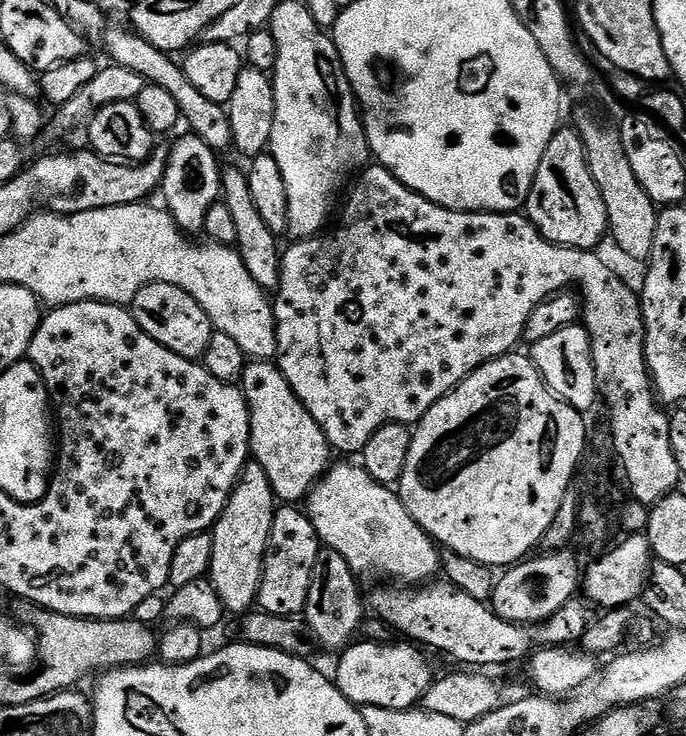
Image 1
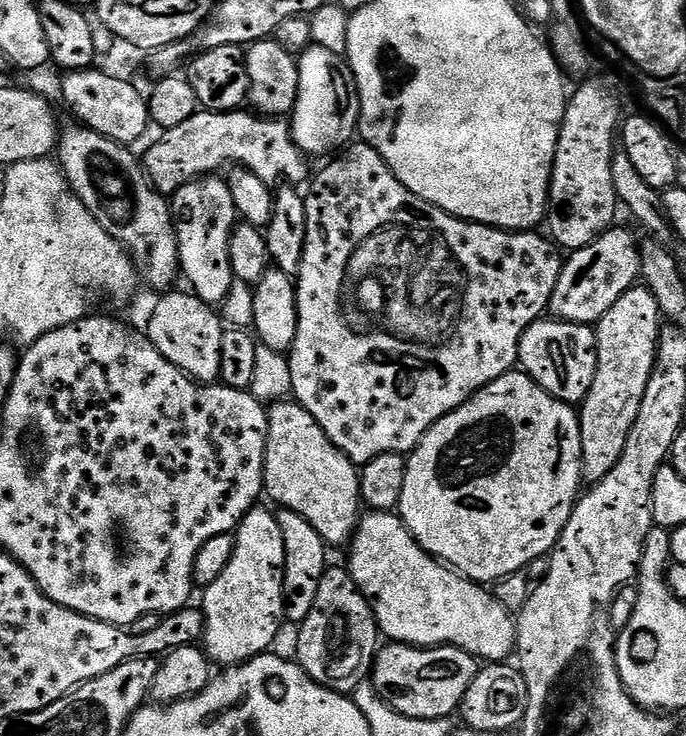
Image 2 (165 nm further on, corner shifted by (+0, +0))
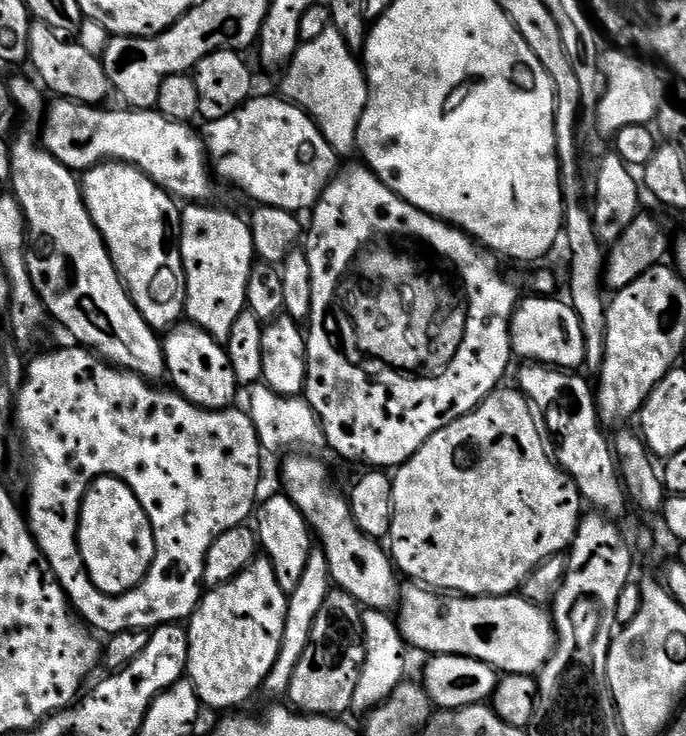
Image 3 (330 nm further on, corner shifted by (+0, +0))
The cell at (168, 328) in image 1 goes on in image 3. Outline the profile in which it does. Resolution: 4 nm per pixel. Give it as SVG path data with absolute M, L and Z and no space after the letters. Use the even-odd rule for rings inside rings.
M181 322L175 328L167 329L162 340L164 346L164 367L171 387L200 408L230 408L237 403L238 385L234 378L234 366L230 366L225 345L214 339L197 324Z

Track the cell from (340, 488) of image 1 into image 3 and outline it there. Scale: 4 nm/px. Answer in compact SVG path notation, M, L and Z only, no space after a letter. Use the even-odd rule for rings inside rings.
M408 582L400 589L400 602L398 605L398 623L400 633L408 641L413 649L425 648L428 654L432 656L465 656L474 658L489 664L500 674L538 674L544 669L545 662L552 657L554 651L554 625L551 615L541 605L531 604L529 600L524 599L523 595L513 594L511 596L461 596L459 594L441 594L439 591L423 587L415 582Z

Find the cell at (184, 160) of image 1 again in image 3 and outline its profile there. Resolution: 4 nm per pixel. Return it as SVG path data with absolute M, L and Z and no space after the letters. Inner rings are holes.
M192 202L180 214L180 253L186 274L184 315L206 334L227 342L238 314L247 309L246 288L257 254L248 220L212 206L208 202Z

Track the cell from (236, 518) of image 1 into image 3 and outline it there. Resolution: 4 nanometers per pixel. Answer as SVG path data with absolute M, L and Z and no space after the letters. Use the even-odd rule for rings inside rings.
M258 558L247 568L242 574L238 574L238 578L234 578L229 584L223 584L217 588L205 591L200 597L200 604L195 612L192 613L187 621L188 630L188 670L187 679L191 680L192 685L198 690L198 698L201 705L205 709L208 708L228 708L224 710L240 710L244 703L251 698L257 691L258 693L264 687L264 680L270 674L270 670L274 666L274 662L278 658L278 650L282 646L282 630L286 630L286 610L288 609L289 593L282 590L282 586L278 586L278 578L274 578L274 566L267 558Z

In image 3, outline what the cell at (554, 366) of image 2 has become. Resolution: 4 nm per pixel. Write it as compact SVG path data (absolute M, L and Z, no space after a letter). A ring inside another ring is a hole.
M529 295L529 300L521 299L512 315L512 325L508 333L512 339L512 351L521 361L547 364L561 370L576 370L584 364L584 339L582 326L578 322L578 314L574 314L571 303L567 299L551 296Z

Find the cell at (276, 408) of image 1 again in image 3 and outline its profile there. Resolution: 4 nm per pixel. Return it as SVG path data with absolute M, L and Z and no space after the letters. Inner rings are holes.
M296 458L285 459L288 461L284 464L283 491L296 503L300 513L314 529L315 539L330 562L333 585L339 591L350 594L350 598L357 600L365 609L377 608L379 612L395 609L400 602L402 584L396 581L398 569L392 563L385 545L358 530L347 495L332 488L327 466L316 460L320 458L292 459Z

